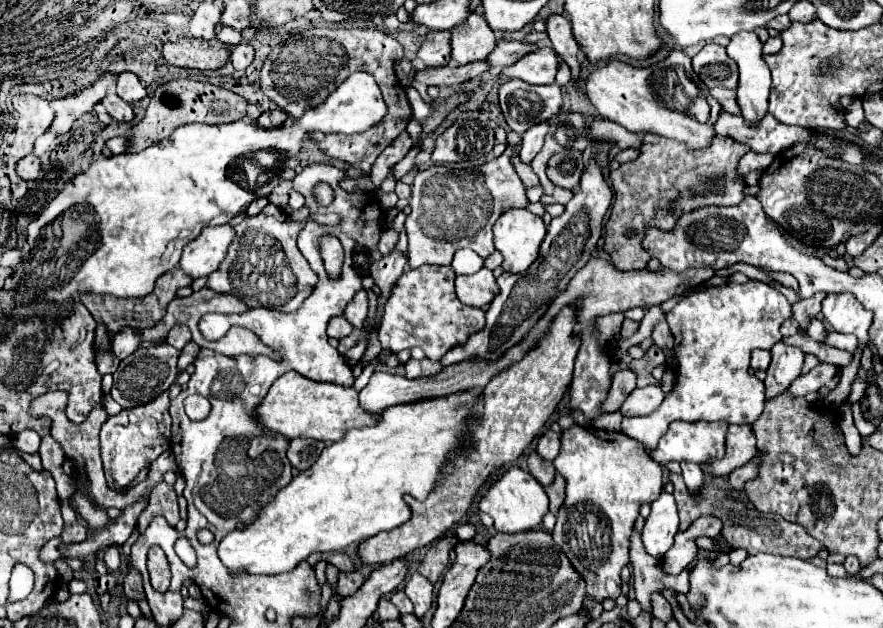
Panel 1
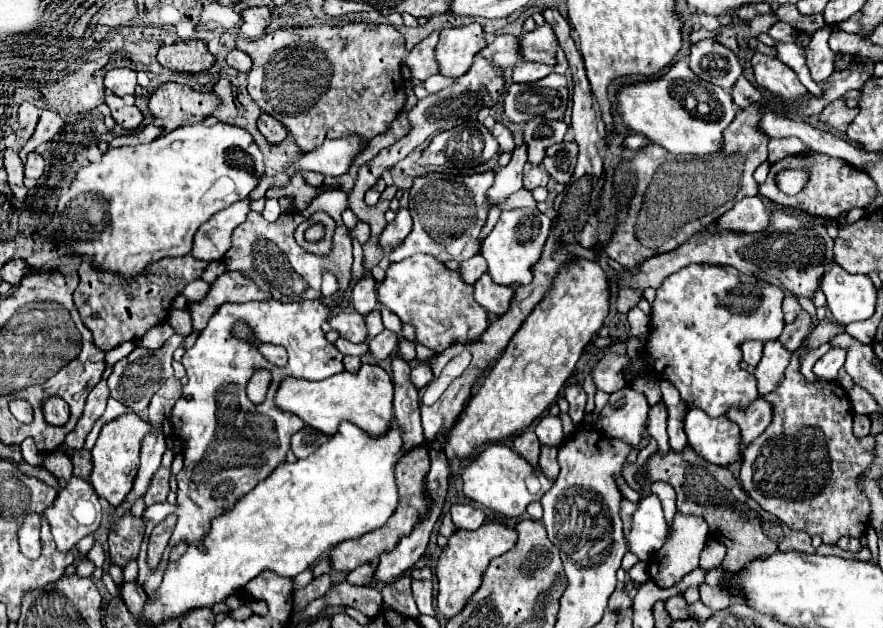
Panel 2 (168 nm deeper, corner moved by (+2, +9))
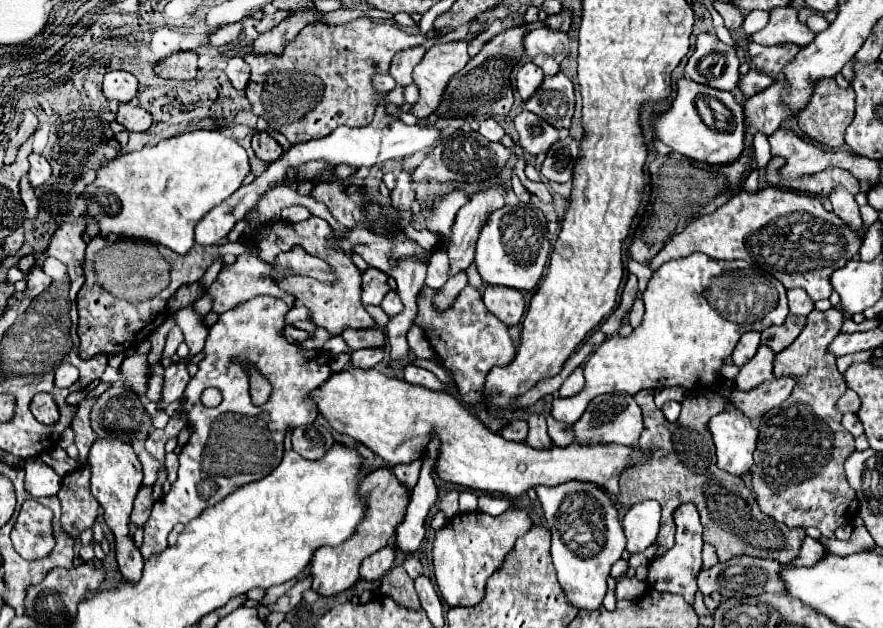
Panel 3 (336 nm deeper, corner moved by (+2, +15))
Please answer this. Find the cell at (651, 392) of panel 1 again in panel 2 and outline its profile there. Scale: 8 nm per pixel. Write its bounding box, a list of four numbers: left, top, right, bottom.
[596,389,648,447]

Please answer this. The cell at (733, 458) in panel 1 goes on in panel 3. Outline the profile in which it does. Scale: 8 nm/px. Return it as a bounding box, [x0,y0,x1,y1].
[728,377,796,421]

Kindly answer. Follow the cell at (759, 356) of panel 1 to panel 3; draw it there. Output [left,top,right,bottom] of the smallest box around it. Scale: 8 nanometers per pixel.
[732,331,760,365]

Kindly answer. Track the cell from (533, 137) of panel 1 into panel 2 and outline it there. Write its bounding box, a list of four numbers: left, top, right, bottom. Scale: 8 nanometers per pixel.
[486,145,526,207]

